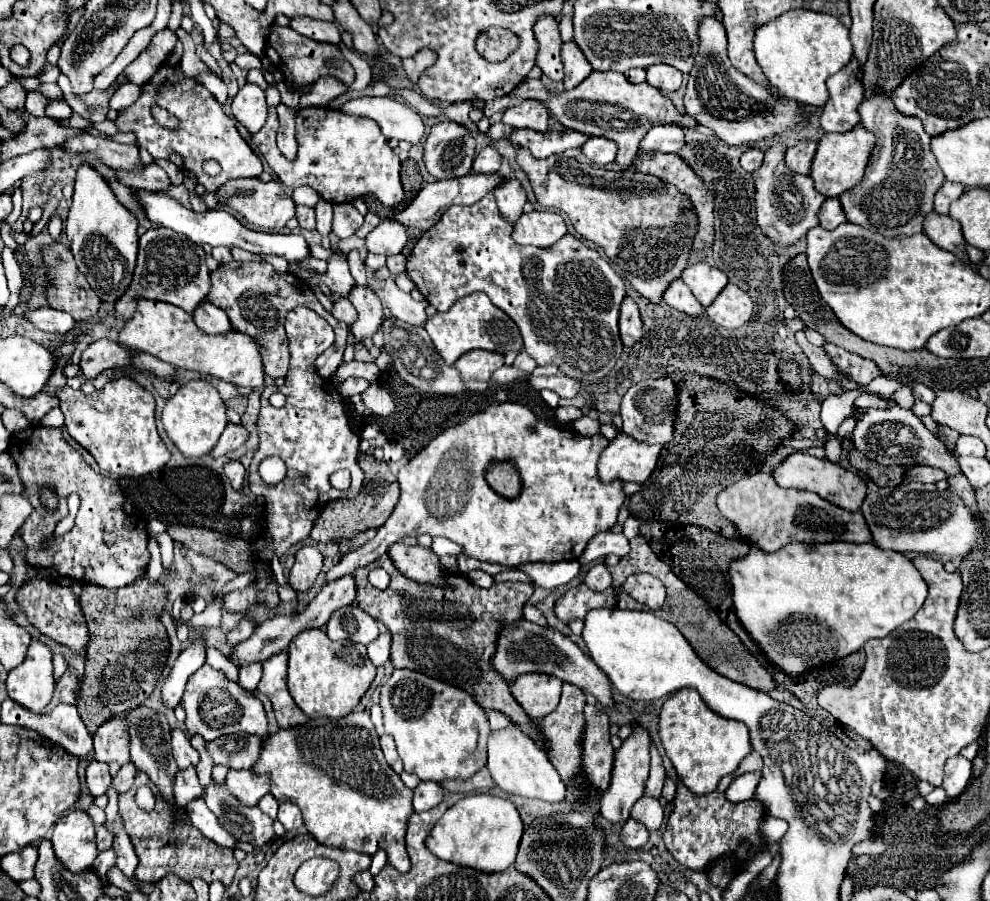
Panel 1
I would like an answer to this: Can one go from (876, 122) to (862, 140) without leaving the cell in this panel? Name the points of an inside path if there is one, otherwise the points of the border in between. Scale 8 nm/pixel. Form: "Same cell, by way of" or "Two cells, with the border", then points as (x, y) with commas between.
Two cells, with the border (838, 197), (843, 192), (854, 188), (863, 179), (868, 157), (875, 145), (873, 133), (863, 128), (863, 125), (860, 125)

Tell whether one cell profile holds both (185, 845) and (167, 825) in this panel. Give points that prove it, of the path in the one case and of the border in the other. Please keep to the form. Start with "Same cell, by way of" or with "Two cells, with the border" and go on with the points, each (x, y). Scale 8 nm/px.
Same cell, by way of (175, 835)

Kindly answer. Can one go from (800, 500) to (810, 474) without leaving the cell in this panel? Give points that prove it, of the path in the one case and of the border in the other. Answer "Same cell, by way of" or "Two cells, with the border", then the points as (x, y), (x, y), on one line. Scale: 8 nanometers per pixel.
Two cells, with the border (772, 474), (775, 482), (783, 488), (814, 492), (823, 500), (827, 500), (827, 502), (847, 512), (860, 511)

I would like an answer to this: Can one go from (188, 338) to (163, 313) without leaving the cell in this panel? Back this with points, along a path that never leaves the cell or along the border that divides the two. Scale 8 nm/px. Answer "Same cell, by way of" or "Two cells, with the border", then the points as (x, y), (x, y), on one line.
Same cell, by way of (169, 343)

